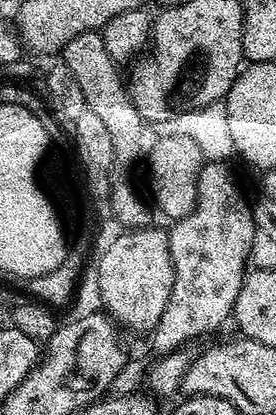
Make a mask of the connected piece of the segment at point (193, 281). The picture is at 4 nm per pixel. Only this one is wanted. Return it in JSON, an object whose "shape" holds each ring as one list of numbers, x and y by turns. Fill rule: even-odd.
{"shape":[[211,160,199,170,192,209,172,224,168,240,174,266,173,290,165,313,149,338,157,356,184,349,191,340,221,327,230,319,247,273,247,258,257,239,250,203,245,202,232,170]]}

